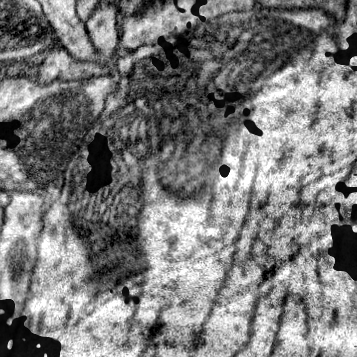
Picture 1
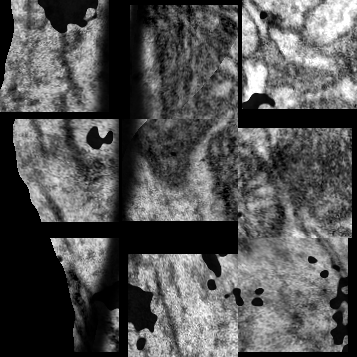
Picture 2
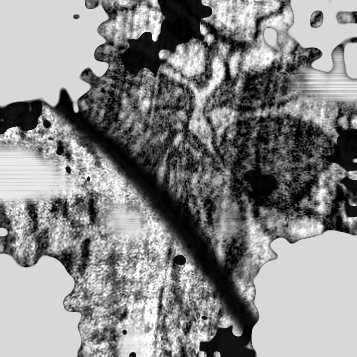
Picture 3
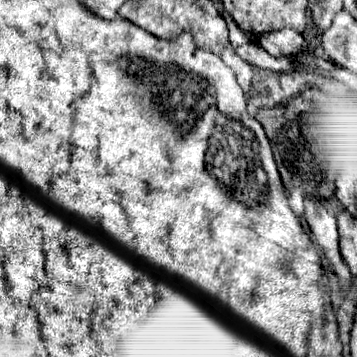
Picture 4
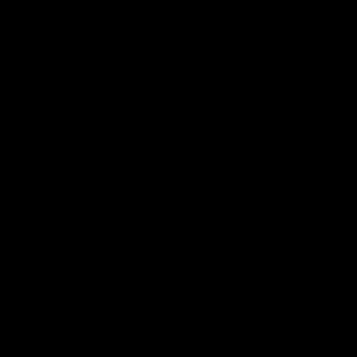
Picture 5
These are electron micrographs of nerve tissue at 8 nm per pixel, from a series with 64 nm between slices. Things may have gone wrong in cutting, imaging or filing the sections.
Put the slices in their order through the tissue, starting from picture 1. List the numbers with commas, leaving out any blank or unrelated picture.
1, 3, 2, 4

